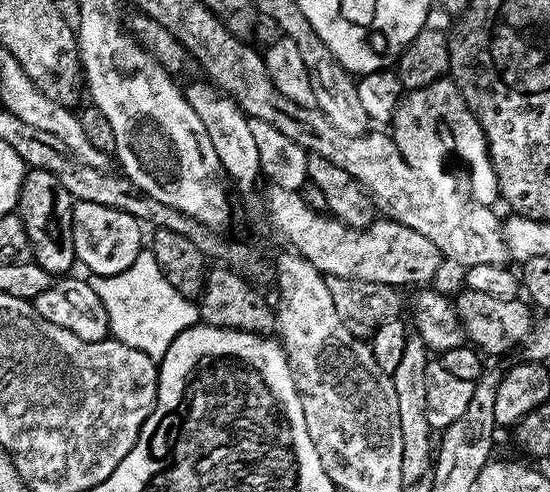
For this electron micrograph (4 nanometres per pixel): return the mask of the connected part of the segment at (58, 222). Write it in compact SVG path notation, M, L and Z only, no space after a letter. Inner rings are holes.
M33 168L24 172L17 212L29 235L32 258L49 274L67 275L74 270L71 268L76 268L77 258L73 247L74 210L75 201L69 191L65 191L65 183L61 183L57 175L49 175L49 171Z

